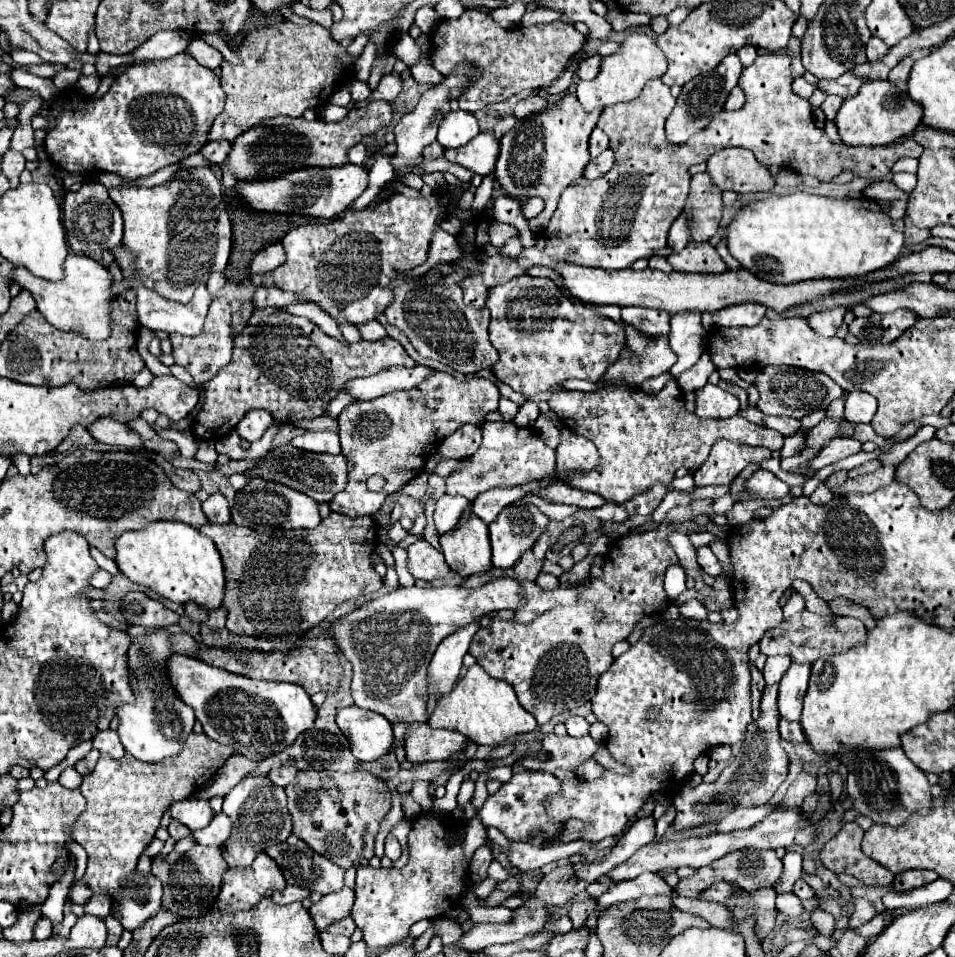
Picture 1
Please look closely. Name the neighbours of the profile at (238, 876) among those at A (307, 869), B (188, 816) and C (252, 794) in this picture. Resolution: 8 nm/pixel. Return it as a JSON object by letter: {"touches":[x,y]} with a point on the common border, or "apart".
{"A":{"touches":[277,865]},"B":"apart","C":{"touches":[253,860]}}

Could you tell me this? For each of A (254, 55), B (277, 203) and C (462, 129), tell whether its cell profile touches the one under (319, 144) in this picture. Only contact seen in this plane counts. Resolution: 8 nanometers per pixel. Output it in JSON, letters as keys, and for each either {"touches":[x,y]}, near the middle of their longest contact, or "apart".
{"A":{"touches":[263,120]},"B":{"touches":[291,171]},"C":"apart"}

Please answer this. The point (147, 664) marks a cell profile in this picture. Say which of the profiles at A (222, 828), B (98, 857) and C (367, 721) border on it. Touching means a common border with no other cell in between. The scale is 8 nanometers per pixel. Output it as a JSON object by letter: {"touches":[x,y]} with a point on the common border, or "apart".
{"A":"apart","B":{"touches":[160,759]},"C":"apart"}

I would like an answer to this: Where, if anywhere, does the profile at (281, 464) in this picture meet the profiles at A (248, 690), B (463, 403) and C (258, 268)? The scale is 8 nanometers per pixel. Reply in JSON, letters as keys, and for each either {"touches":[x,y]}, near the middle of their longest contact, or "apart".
{"A":"apart","B":{"touches":[346,477]},"C":"apart"}

